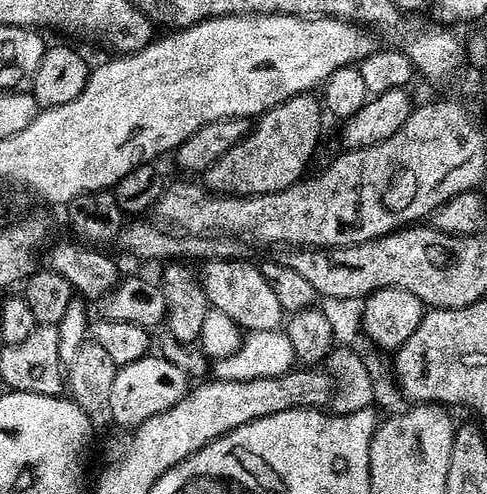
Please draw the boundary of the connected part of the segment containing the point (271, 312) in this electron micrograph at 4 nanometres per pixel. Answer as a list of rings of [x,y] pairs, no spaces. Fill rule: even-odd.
[[[219,258],[208,264],[211,265],[207,273],[202,273],[201,279],[212,308],[229,314],[233,322],[248,333],[277,331],[284,327],[285,311],[281,299],[266,280],[261,267],[246,264],[243,258]]]

